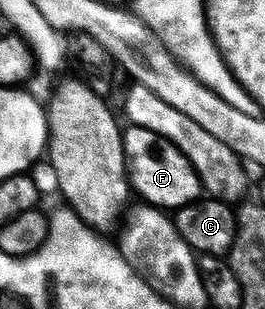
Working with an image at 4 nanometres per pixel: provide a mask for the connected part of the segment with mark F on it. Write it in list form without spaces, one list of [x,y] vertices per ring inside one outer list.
[[[131,125],[123,134],[123,149],[127,153],[127,171],[131,188],[144,202],[164,211],[178,211],[204,196],[197,171],[185,159],[172,141],[140,125]]]

